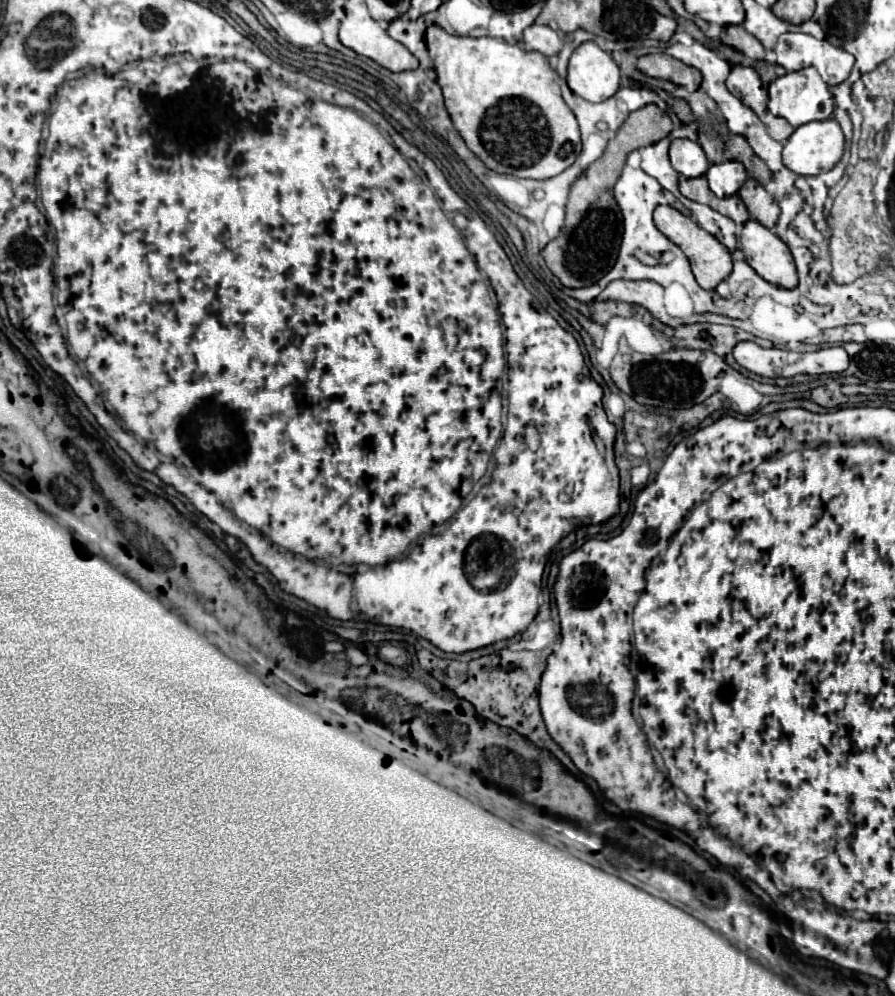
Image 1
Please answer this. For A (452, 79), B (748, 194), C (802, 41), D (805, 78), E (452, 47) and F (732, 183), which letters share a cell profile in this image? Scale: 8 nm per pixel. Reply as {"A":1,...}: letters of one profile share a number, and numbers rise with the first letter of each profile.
{"A":1,"B":2,"C":3,"D":4,"E":1,"F":5}

